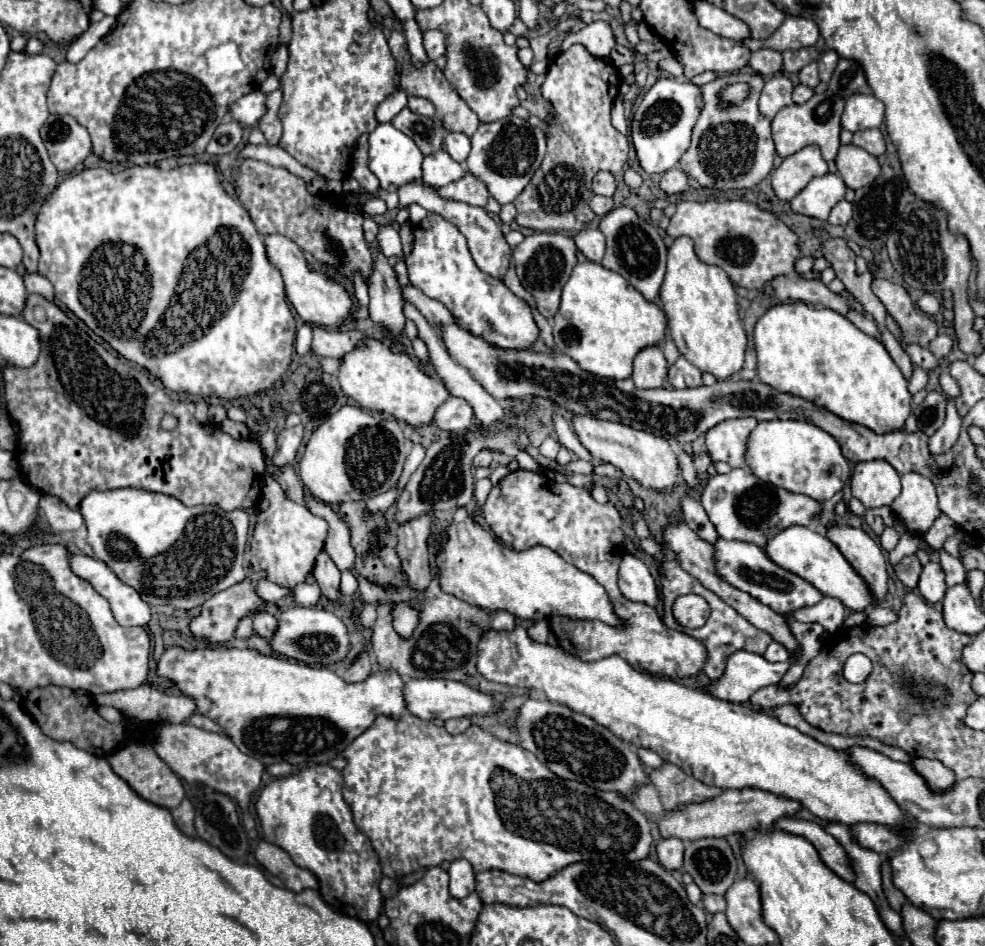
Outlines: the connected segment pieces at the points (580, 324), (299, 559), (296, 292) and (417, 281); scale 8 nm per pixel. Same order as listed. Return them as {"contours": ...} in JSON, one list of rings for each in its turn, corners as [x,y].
{"contours":[[[[592,261],[574,267],[562,291],[562,305],[552,321],[554,351],[572,357],[584,371],[606,379],[628,379],[634,357],[646,347],[660,345],[666,329],[668,317],[658,303],[644,299],[622,275]]],[[[266,477],[262,485],[262,495],[270,501],[266,511],[260,511],[258,523],[254,527],[254,539],[252,539],[252,567],[254,569],[266,569],[268,579],[272,583],[294,587],[298,583],[304,583],[308,573],[314,567],[316,555],[324,547],[328,523],[322,517],[312,515],[304,505],[292,503],[286,495],[280,483],[274,477]]],[[[268,235],[264,239],[266,243],[266,251],[268,251],[268,259],[280,269],[284,285],[286,285],[286,297],[292,303],[292,307],[296,309],[296,313],[306,321],[306,323],[316,323],[316,325],[324,325],[324,327],[340,327],[344,325],[344,321],[354,313],[354,301],[350,297],[350,293],[344,289],[342,283],[338,283],[334,277],[322,273],[320,269],[312,269],[308,265],[308,261],[302,255],[302,249],[282,237],[282,235]]],[[[428,213],[428,217],[414,227],[414,249],[406,257],[406,267],[410,285],[418,287],[426,297],[444,303],[458,319],[458,325],[484,337],[492,345],[528,349],[540,335],[532,307],[504,287],[500,279],[478,269],[468,251],[466,237],[442,215]]]]}

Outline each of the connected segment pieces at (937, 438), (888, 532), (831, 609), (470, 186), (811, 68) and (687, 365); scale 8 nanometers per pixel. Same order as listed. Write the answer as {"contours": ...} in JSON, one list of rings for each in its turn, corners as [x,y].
{"contours":[[[[948,399],[946,421],[944,421],[944,425],[930,437],[930,443],[928,443],[930,451],[932,451],[932,453],[944,453],[944,451],[948,451],[948,449],[956,443],[956,439],[958,439],[958,435],[960,435],[960,427],[962,427],[962,417],[960,417],[958,411],[956,411],[954,399]]],[[[888,527],[888,529],[884,529],[884,533],[880,535],[882,549],[886,549],[886,551],[892,551],[892,549],[896,547],[898,539],[900,539],[900,533],[898,533],[894,527]]],[[[824,597],[814,607],[804,607],[794,611],[794,617],[802,623],[820,623],[828,633],[836,633],[846,619],[846,607],[832,597]]],[[[466,173],[464,179],[456,181],[456,183],[450,183],[446,187],[440,187],[436,189],[436,193],[442,197],[442,199],[448,199],[448,201],[462,201],[462,203],[468,203],[468,205],[476,205],[476,207],[484,207],[490,193],[488,189],[484,187],[484,183],[480,183],[480,179],[476,179],[474,175]]],[[[812,61],[812,63],[808,63],[806,67],[802,67],[800,73],[798,73],[798,77],[800,77],[800,83],[802,83],[802,85],[814,89],[814,87],[818,85],[818,81],[820,81],[820,79],[818,79],[818,63]]],[[[678,357],[678,361],[668,371],[668,383],[674,389],[700,387],[702,385],[702,371],[698,367],[694,367],[686,357]]]]}

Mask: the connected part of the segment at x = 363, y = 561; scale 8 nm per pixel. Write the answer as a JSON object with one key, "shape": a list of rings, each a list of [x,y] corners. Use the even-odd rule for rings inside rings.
{"shape":[[[348,501],[348,503],[338,503],[336,505],[338,517],[348,525],[350,529],[350,541],[356,551],[356,561],[354,561],[354,571],[368,581],[382,585],[382,587],[406,587],[408,577],[402,569],[400,555],[396,553],[398,537],[390,529],[390,521],[386,519],[384,511],[378,513],[366,513],[366,507],[362,501]]]}

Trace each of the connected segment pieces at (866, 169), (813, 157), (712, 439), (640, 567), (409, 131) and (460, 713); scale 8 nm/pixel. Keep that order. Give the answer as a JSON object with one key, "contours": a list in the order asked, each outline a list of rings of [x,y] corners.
{"contours":[[[[856,145],[840,147],[840,153],[836,157],[836,167],[846,187],[850,189],[862,189],[866,185],[872,185],[880,175],[878,159]]],[[[808,145],[798,153],[786,157],[772,173],[772,187],[778,199],[790,201],[796,197],[814,177],[828,173],[828,163],[820,155],[820,147]]],[[[728,419],[706,433],[706,447],[712,461],[724,461],[730,467],[746,465],[748,437],[758,425],[756,419]]],[[[630,553],[622,557],[618,571],[618,585],[622,595],[630,601],[642,601],[650,607],[656,607],[656,603],[660,603],[658,583],[650,575],[648,567]]],[[[406,107],[404,111],[400,111],[400,115],[396,115],[392,125],[406,133],[418,145],[422,155],[432,155],[444,149],[446,129],[438,119],[416,115]]],[[[410,679],[404,683],[404,701],[408,713],[420,719],[452,719],[452,717],[468,717],[468,715],[484,715],[496,709],[496,699],[488,693],[480,693],[460,681],[448,679]]]]}

